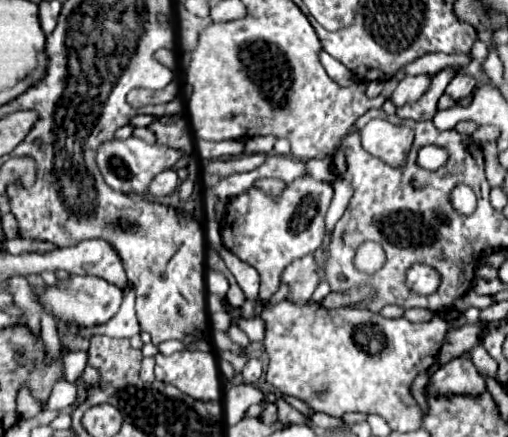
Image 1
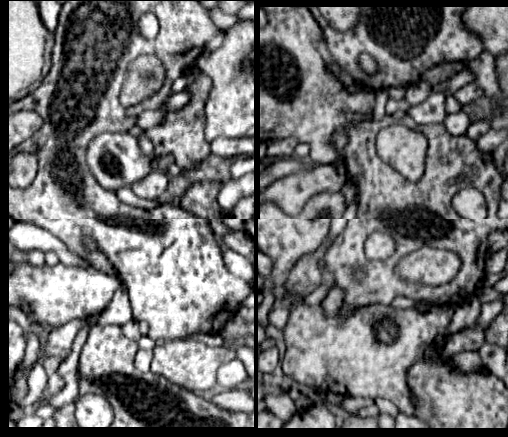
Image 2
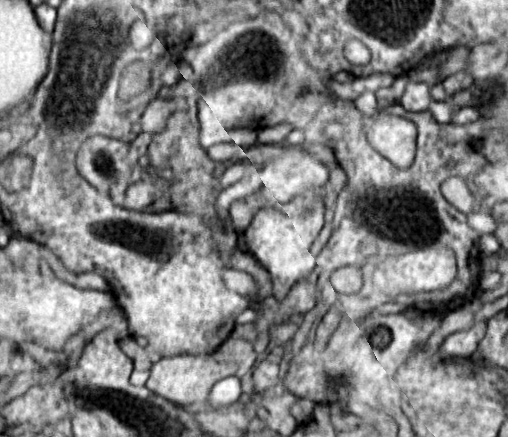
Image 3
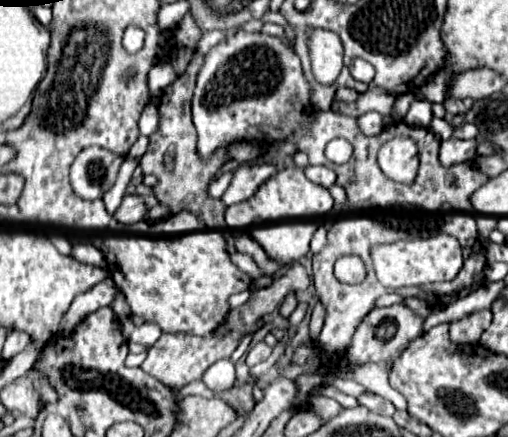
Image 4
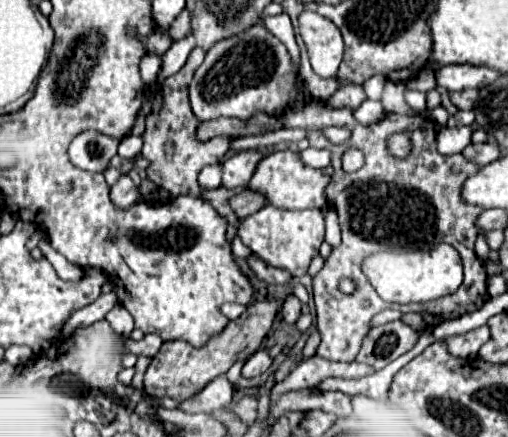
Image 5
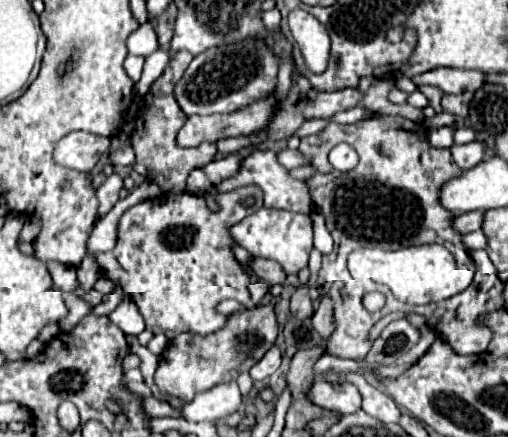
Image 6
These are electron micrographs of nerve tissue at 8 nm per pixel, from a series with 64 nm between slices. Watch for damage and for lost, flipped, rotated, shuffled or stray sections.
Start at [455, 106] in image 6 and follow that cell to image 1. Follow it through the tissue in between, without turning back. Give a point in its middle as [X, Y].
[462, 86]

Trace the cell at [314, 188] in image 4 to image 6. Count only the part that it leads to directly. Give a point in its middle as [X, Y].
[261, 168]

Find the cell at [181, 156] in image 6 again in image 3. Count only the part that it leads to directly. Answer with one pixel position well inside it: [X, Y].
[194, 190]

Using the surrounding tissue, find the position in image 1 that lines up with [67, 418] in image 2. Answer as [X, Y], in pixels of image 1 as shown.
[71, 427]

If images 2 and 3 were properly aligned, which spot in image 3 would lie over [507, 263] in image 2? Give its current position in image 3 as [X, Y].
[499, 267]

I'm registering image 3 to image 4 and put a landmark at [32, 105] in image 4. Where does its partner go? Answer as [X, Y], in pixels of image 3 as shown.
[36, 97]

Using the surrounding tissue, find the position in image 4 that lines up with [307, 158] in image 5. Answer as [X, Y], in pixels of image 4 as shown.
[307, 175]

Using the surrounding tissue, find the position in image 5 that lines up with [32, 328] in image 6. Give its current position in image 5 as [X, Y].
[23, 328]

